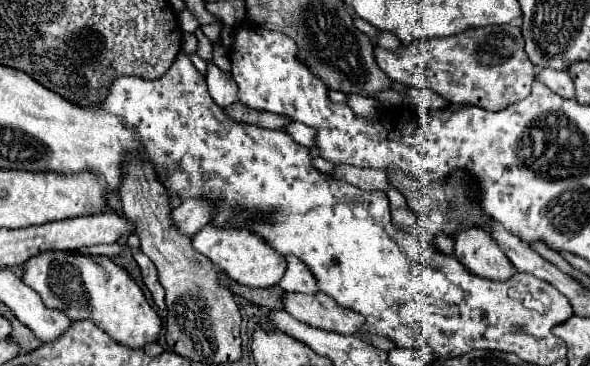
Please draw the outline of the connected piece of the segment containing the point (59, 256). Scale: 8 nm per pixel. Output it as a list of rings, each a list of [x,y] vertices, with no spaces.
[[[44,251],[26,261],[22,279],[42,297],[48,309],[58,309],[72,321],[88,319],[108,333],[116,343],[144,349],[148,343],[158,341],[162,331],[158,313],[148,305],[142,289],[130,279],[130,275],[108,257]]]

